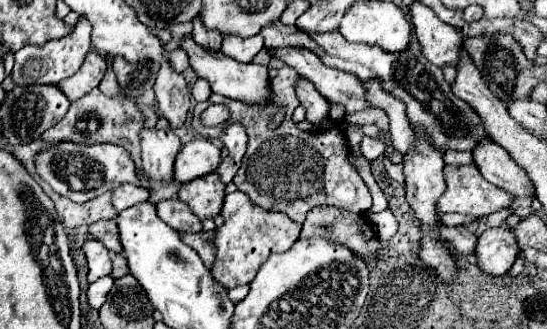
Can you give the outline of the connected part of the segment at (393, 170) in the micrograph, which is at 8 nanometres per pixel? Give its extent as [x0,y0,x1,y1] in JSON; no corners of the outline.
[384,157,404,186]

